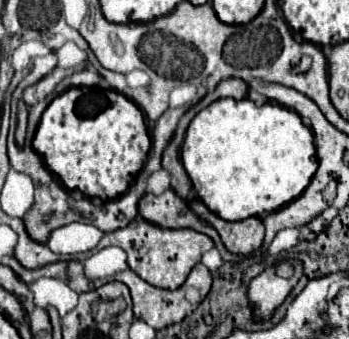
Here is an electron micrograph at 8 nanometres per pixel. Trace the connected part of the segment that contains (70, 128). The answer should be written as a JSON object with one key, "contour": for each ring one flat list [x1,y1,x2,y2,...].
{"contour":[[73,87,55,97,43,111,39,129,33,139,33,147,37,153,43,155,47,167,61,179,67,189,81,191,87,197,115,199,129,189,131,181,141,171,145,157,151,149,151,135,145,125,143,111,125,95,105,87]]}

